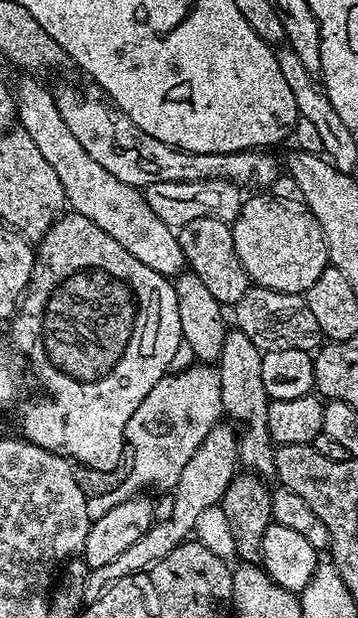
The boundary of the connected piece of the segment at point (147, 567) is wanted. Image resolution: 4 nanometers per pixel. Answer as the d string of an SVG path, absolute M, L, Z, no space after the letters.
M228 422L216 424L210 430L210 434L206 434L202 446L198 446L194 458L190 458L190 462L182 466L182 474L171 493L174 500L172 519L153 523L148 532L142 534L142 538L138 538L134 546L130 546L130 550L122 550L122 554L106 562L106 566L91 569L84 587L85 601L91 602L98 599L103 592L110 590L110 586L114 586L114 582L122 578L139 572L149 572L155 564L162 562L162 558L170 554L170 550L185 543L193 535L192 527L203 518L204 512L210 511L211 508L213 511L219 505L220 499L224 497L226 486L230 486L230 482L236 477L240 463L237 429Z

